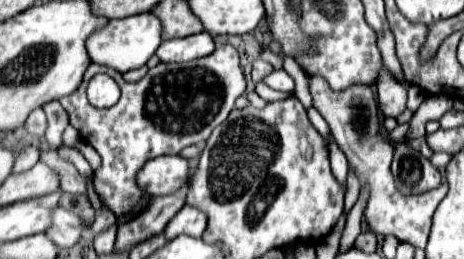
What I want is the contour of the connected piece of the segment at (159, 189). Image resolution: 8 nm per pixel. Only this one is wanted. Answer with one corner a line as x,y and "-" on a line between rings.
161,156
153,158
141,170
141,190
149,196
167,196
185,186
191,178
189,160
183,156

